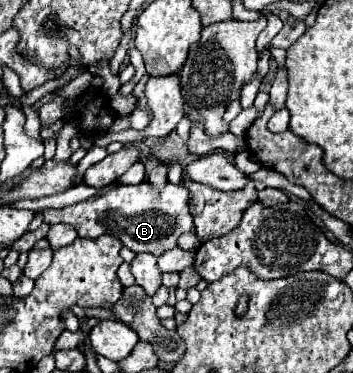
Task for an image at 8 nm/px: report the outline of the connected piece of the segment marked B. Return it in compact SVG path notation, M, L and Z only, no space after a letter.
M140 182L136 186L116 186L102 190L98 196L84 202L58 210L42 208L36 214L42 214L46 224L70 224L76 228L80 238L98 238L102 234L110 234L120 238L122 244L132 252L150 252L154 256L174 248L180 234L194 230L188 208L188 190L182 184L174 186L170 182L162 190L154 190L148 182Z

